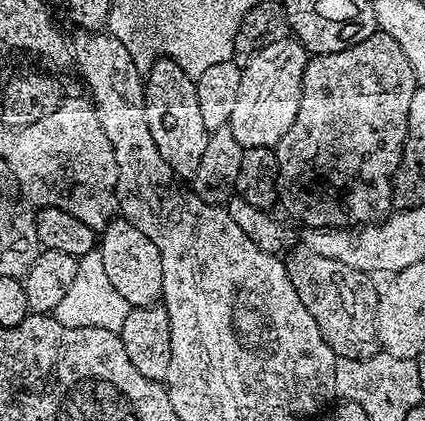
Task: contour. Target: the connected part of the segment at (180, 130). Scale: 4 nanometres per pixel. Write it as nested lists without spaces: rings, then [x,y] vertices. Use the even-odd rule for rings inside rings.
[[[169,59],[155,61],[144,77],[148,131],[152,131],[152,139],[156,139],[160,155],[164,155],[168,167],[178,179],[193,179],[200,171],[200,159],[204,155],[204,147],[208,147],[212,132],[204,127],[204,118],[200,116],[200,99],[196,99],[194,83],[195,78],[191,74],[185,73]]]

